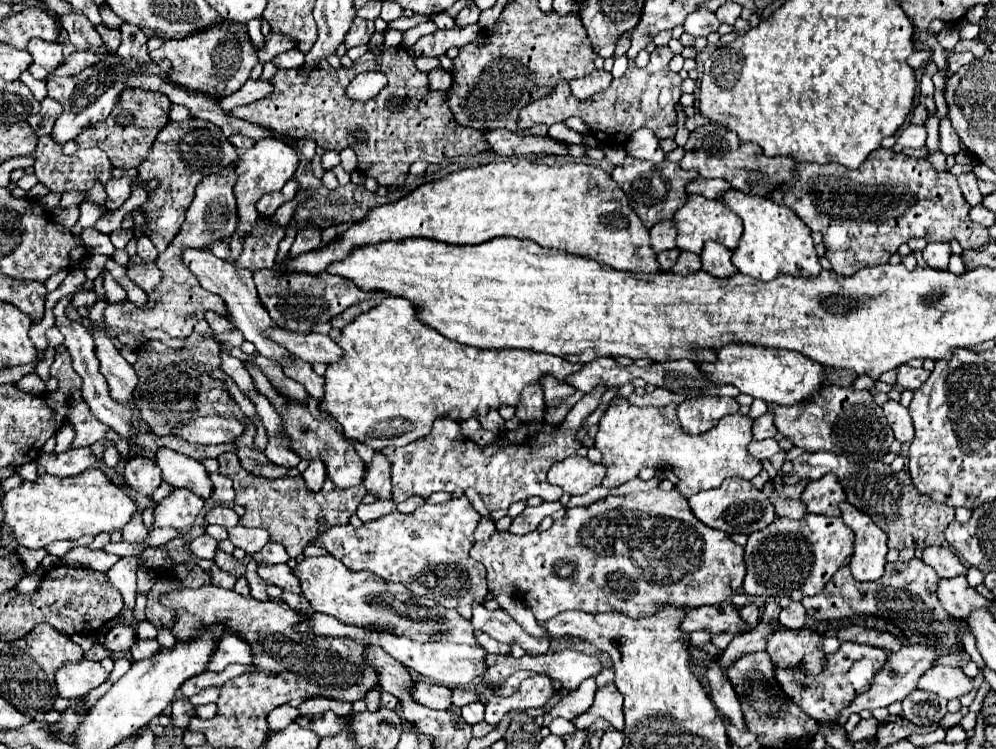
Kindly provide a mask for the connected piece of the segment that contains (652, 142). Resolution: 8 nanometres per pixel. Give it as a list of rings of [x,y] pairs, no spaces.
[[[648,128],[636,130],[636,134],[632,134],[632,138],[628,140],[626,150],[634,158],[642,158],[642,160],[650,160],[650,162],[662,162],[666,158],[666,154],[660,148],[660,140]]]

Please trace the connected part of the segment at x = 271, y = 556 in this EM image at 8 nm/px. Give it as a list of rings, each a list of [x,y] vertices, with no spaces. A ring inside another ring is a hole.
[[[268,542],[258,554],[254,554],[252,556],[260,566],[264,566],[264,562],[268,562],[268,566],[270,564],[284,564],[284,562],[288,562],[288,554],[286,554],[286,550],[284,550],[284,546],[280,546],[278,542]]]

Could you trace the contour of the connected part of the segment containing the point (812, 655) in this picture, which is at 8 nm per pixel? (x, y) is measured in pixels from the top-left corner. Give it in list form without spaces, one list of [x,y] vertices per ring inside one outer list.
[[[772,622],[772,634],[766,644],[776,668],[804,670],[806,674],[820,674],[824,670],[826,652],[822,650],[822,634],[812,628],[790,630],[780,622]]]

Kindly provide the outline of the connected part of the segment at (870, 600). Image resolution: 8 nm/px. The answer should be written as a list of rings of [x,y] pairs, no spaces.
[[[912,558],[908,562],[888,562],[886,564],[886,570],[884,570],[884,576],[876,582],[856,582],[850,574],[850,566],[844,564],[828,582],[828,586],[812,596],[812,598],[804,598],[802,604],[808,612],[808,616],[812,616],[814,620],[820,620],[820,622],[832,622],[832,620],[840,620],[840,618],[850,618],[850,616],[856,616],[856,614],[872,614],[872,616],[882,616],[882,618],[888,618],[892,620],[900,630],[902,634],[908,638],[908,644],[916,644],[916,642],[924,642],[928,640],[930,644],[936,644],[940,646],[944,652],[956,652],[962,648],[962,642],[960,642],[960,636],[958,632],[954,630],[954,626],[950,624],[950,616],[944,612],[944,608],[940,606],[938,598],[936,598],[936,582],[938,582],[938,574],[920,558]]]

